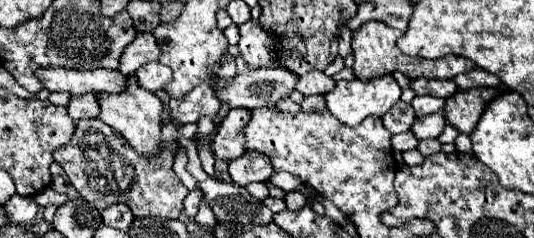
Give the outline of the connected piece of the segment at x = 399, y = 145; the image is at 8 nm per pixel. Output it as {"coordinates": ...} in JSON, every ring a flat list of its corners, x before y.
{"coordinates":[[400,133,400,135,392,135,392,149,394,151,408,151,408,149,414,149,418,145,418,139,414,135,408,133]]}

